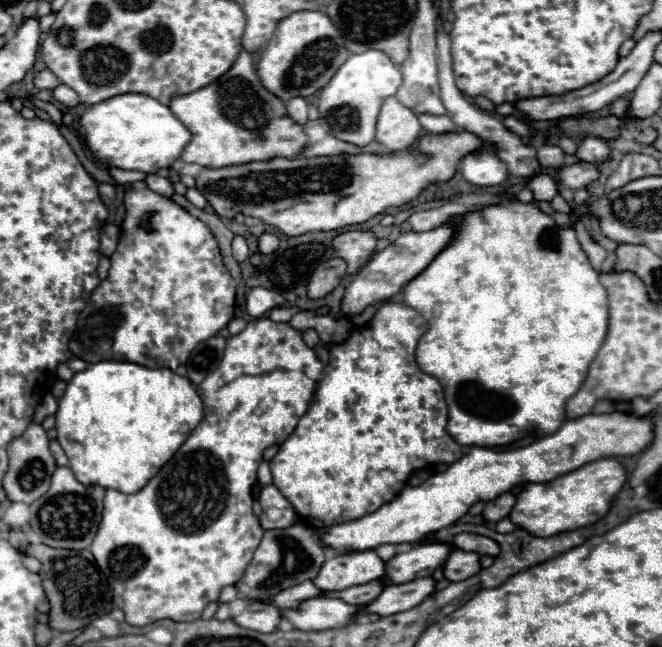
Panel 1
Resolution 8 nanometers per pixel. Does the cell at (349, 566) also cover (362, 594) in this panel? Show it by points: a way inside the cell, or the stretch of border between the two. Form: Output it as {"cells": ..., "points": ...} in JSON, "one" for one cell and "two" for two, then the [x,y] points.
{"cells":"two","points":[[325,592],[339,592],[345,590],[346,588],[356,587],[360,584],[368,584],[368,582],[383,579]]}

